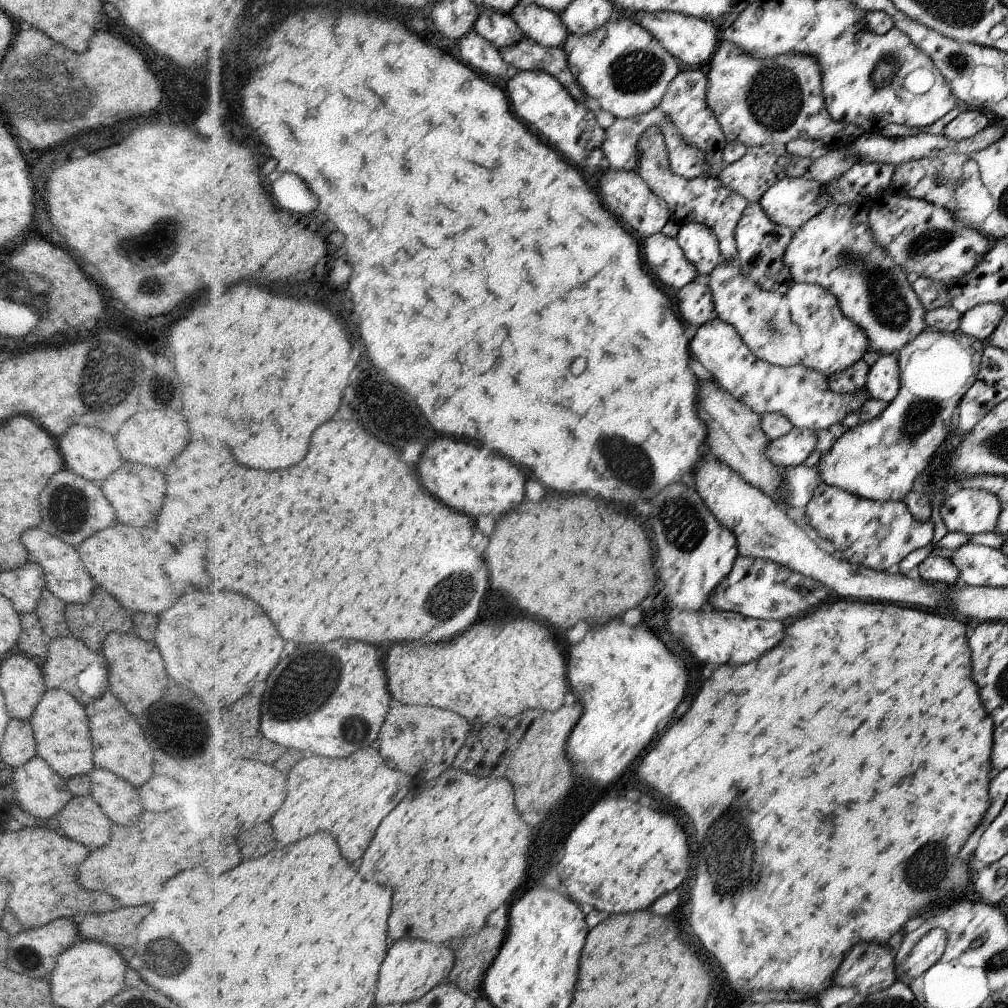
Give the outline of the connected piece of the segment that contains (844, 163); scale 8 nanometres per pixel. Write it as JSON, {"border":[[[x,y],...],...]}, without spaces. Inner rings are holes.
{"border":[[[843,148],[829,149],[824,156],[813,160],[807,177],[825,185],[832,180],[838,180],[842,176],[842,172],[846,172],[850,166],[854,166],[859,161],[856,156],[846,154],[846,150]]]}

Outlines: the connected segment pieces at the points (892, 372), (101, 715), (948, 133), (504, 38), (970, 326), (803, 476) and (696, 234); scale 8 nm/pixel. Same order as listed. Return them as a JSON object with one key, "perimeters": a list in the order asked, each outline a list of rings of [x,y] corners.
{"perimeters":[[[[881,355],[870,366],[864,387],[871,398],[882,400],[882,402],[888,404],[896,398],[900,388],[900,382],[897,356]]],[[[110,691],[85,706],[85,713],[91,730],[95,768],[108,769],[136,788],[144,786],[154,775],[154,750],[144,736],[138,717],[130,714]]],[[[962,109],[961,113],[953,118],[946,126],[944,130],[940,132],[944,138],[950,137],[950,140],[954,142],[960,142],[960,140],[966,140],[976,136],[983,128],[986,128],[988,124],[988,118],[981,110],[978,109]]],[[[492,8],[479,10],[473,29],[499,49],[512,46],[525,36],[510,15],[502,14],[500,10],[492,10]]],[[[1002,303],[979,304],[971,308],[962,314],[958,331],[970,338],[977,338],[980,342],[987,343],[990,334],[996,330],[1002,316],[1007,312]]],[[[798,465],[795,467],[787,467],[782,474],[784,478],[784,490],[786,496],[781,504],[786,509],[806,507],[810,502],[814,490],[818,488],[818,484],[823,482],[818,474],[818,468]]],[[[700,223],[681,224],[675,236],[686,260],[698,272],[699,281],[707,281],[712,270],[720,264],[721,252],[715,232]]]]}

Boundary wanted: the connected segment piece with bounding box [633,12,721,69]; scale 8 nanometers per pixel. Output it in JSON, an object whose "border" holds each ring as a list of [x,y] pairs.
{"border":[[[633,12],[634,19],[640,21],[640,26],[645,27],[661,42],[671,55],[674,55],[684,66],[705,67],[713,60],[720,38],[717,28],[713,23],[706,22],[700,18],[694,18],[690,14],[680,12],[662,12],[650,14],[650,12]]]}

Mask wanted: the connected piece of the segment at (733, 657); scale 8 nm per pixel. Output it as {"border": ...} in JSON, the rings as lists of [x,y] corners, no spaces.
{"border":[[[712,605],[702,606],[702,610],[676,611],[670,620],[670,630],[686,644],[686,648],[702,662],[702,664],[730,664],[740,666],[748,664],[774,646],[786,636],[786,628],[782,621],[772,621],[742,616],[734,611],[716,610]]]}

